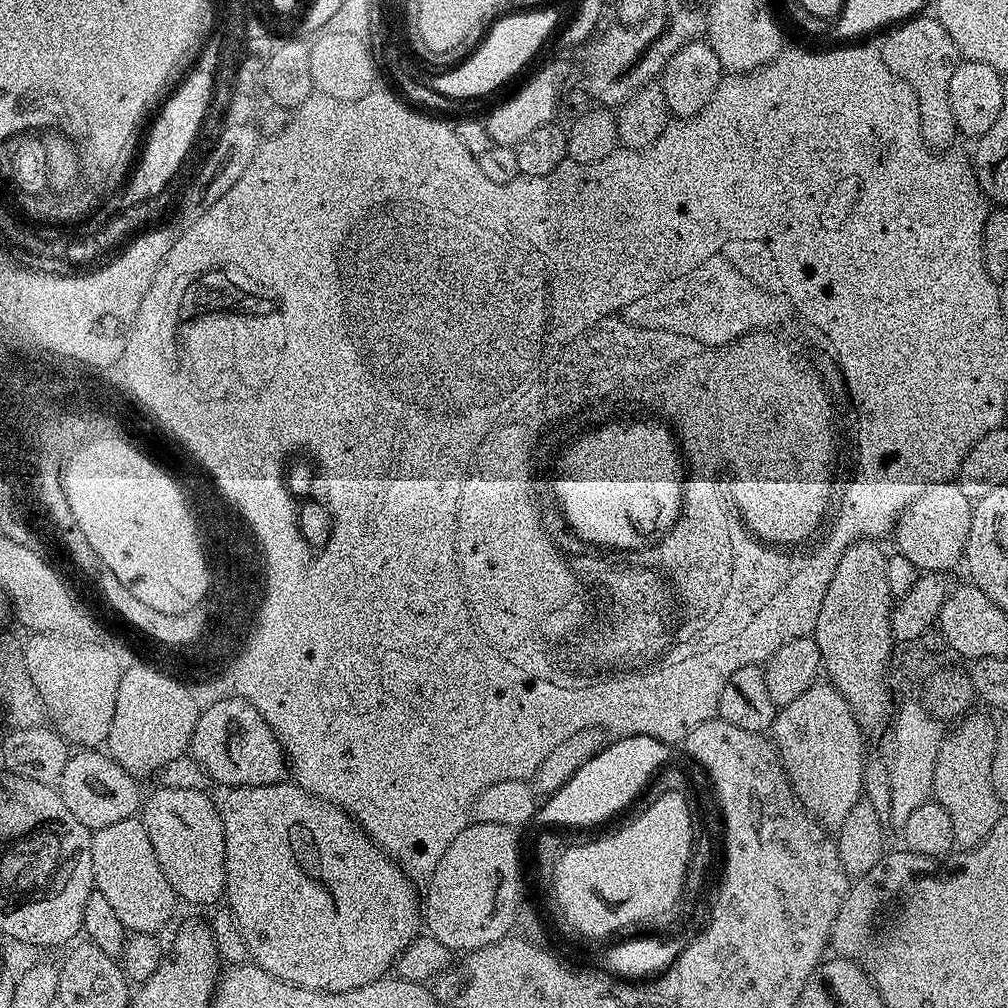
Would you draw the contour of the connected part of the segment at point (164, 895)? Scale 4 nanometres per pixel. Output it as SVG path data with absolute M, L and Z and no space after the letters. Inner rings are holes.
M136 816L93 831L92 879L94 888L110 902L111 909L118 914L119 921L129 933L159 933L159 928L171 918L178 905L176 891L170 886L154 854L143 819Z

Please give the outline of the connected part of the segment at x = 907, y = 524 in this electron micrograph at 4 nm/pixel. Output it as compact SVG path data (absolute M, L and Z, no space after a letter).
M943 480L937 484L925 484L921 492L908 503L896 521L895 551L910 558L921 572L948 572L964 558L966 538L970 538L970 518L973 501L962 494L959 484Z

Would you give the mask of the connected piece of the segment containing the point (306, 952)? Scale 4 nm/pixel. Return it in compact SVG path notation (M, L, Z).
M281 782L253 788L233 788L227 795L224 808L222 804L226 904L242 930L242 938L248 947L249 957L271 976L276 976L287 984L296 984L299 988L312 988L316 992L345 992L381 979L387 973L384 971L387 968L389 971L395 965L402 950L406 950L406 946L418 934L422 924L422 900L419 895L416 897L417 885L409 880L399 863L393 860L379 844L374 843L347 812L343 812L330 800L311 796L295 782Z

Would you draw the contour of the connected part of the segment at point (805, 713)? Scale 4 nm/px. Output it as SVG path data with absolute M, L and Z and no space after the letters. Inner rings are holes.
M817 682L810 690L806 690L806 694L794 698L794 702L777 711L770 736L776 745L776 751L780 753L784 773L792 783L796 799L804 805L804 811L825 829L839 829L846 814L850 814L850 810L861 803L860 787L864 784L864 744L860 741L862 730L857 726L846 698L842 698L842 694L831 683Z

